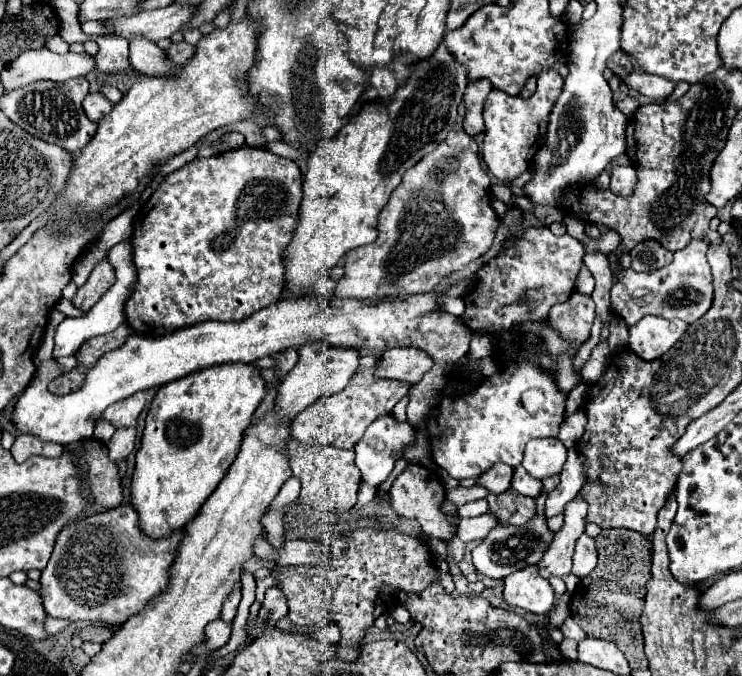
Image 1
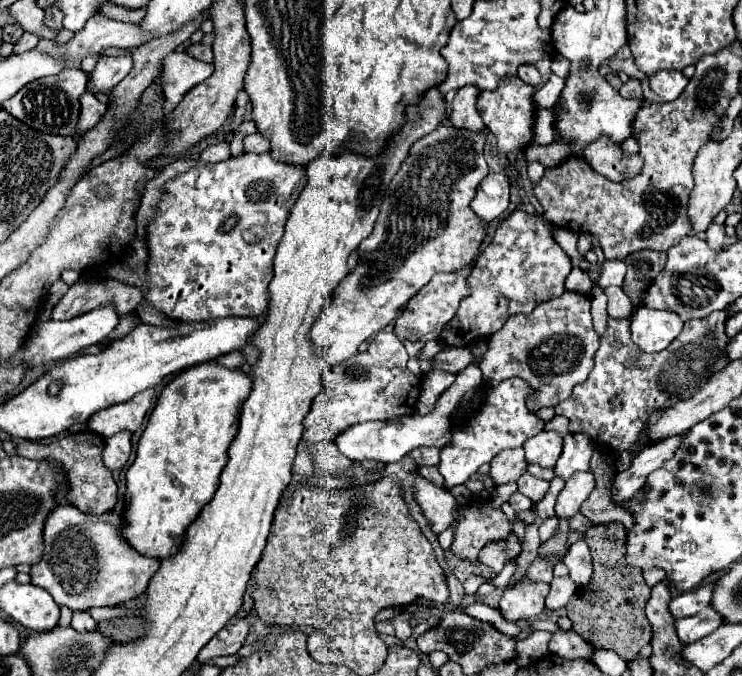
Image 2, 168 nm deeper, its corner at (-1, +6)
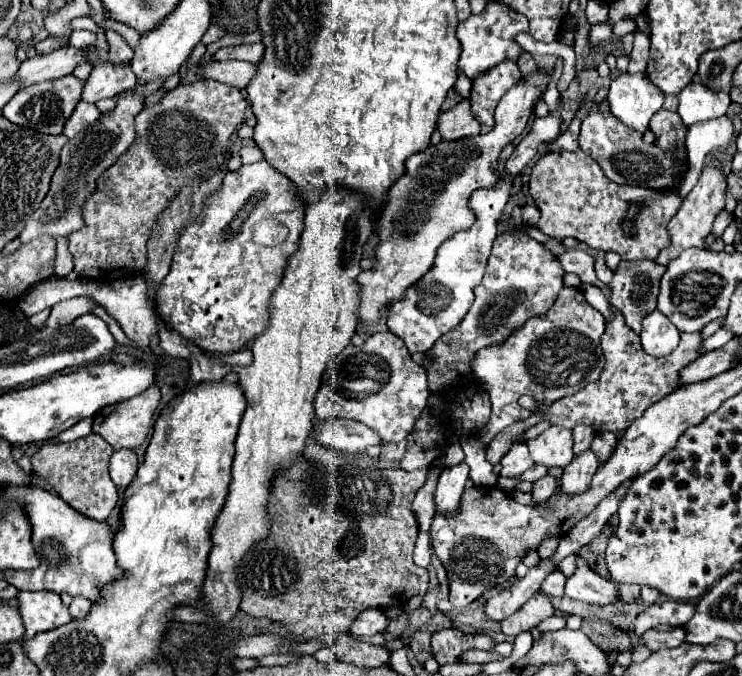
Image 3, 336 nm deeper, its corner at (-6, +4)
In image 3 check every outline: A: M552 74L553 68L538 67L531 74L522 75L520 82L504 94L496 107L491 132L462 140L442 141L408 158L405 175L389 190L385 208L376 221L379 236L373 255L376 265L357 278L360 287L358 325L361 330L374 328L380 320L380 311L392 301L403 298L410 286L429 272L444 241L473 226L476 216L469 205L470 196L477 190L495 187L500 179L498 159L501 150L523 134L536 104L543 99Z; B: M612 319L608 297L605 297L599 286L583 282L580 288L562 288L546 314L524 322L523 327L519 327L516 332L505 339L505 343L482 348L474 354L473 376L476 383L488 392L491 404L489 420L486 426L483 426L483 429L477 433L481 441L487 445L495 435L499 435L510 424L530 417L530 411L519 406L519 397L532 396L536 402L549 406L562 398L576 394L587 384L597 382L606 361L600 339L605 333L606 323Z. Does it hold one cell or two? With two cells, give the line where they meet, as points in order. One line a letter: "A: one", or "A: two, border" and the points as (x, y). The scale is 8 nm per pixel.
A: one
B: two, border (580, 288), (582, 296), (602, 315), (605, 323)

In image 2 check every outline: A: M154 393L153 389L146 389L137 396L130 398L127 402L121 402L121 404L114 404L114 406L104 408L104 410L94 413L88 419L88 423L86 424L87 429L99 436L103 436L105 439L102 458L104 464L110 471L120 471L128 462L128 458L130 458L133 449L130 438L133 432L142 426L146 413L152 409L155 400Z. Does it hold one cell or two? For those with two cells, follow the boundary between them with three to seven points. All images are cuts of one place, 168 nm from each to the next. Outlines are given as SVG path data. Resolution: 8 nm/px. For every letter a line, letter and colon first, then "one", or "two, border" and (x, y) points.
A: two, border (132, 433), (129, 430), (122, 430), (105, 439)

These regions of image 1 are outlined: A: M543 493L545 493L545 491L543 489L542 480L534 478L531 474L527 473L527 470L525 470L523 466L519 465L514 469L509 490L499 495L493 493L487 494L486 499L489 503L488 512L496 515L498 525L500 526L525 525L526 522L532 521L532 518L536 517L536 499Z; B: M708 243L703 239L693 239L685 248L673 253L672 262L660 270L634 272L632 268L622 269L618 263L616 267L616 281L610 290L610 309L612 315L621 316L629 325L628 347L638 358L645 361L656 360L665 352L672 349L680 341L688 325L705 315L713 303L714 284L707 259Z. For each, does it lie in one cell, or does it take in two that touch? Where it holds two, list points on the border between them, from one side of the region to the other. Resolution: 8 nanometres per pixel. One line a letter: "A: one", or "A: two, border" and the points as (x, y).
A: two, border (511, 487), (522, 495), (535, 499)
B: two, border (688, 324), (677, 318), (667, 319), (658, 315), (647, 314), (629, 326)

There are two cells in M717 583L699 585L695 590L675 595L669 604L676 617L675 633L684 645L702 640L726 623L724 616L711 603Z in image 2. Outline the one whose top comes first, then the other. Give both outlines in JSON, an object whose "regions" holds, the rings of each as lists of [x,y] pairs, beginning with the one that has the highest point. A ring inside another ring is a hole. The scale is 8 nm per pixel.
{"regions":[[[[717,583],[699,585],[695,590],[675,595],[669,604],[670,612],[676,619],[694,616],[711,605]]],[[[712,605],[687,618],[677,619],[675,633],[684,645],[702,640],[726,623],[724,616]]]]}

